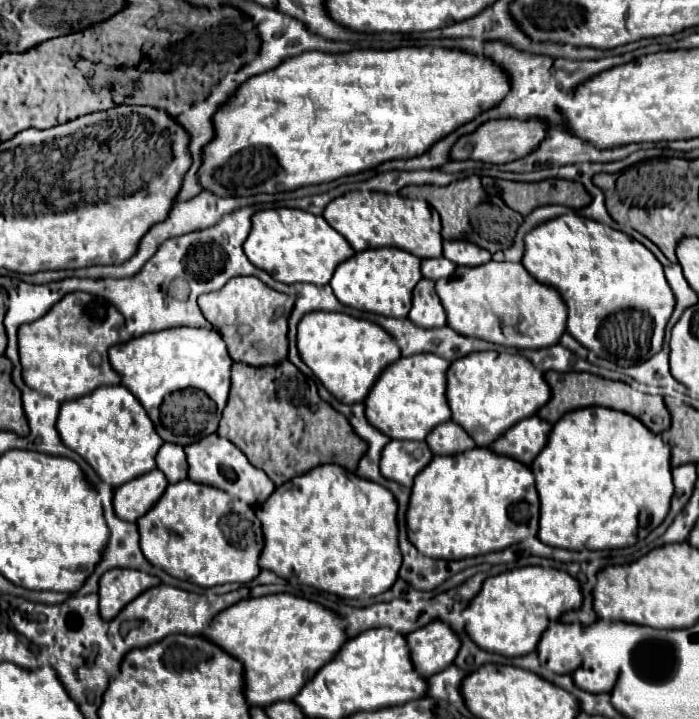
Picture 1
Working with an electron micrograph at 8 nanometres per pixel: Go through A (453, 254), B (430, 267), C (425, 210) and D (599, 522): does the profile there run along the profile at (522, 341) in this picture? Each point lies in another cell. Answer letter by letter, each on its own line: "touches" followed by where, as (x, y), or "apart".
A: touches (475, 265)
B: touches (447, 277)
C: apart
D: apart

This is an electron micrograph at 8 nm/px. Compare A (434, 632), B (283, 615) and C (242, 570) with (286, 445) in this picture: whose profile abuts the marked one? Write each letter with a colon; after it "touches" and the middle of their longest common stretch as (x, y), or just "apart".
A: apart
B: apart
C: apart

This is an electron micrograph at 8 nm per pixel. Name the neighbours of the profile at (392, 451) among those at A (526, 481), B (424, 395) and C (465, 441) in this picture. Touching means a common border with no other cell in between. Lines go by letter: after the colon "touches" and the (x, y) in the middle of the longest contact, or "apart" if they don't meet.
A: touches (420, 471)
B: touches (407, 439)
C: touches (429, 448)

